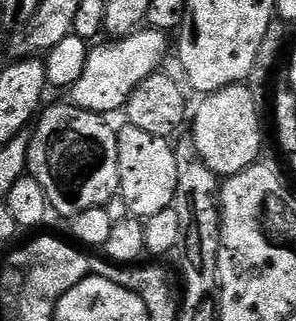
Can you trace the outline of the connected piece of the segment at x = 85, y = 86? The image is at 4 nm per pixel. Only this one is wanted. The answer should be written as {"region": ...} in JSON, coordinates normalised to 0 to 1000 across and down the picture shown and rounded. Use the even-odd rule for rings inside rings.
{"region":[[[490,81],[446,100],[439,112],[416,112],[368,131],[382,137],[331,134],[304,146],[301,190],[280,218],[280,243],[267,243],[267,255],[253,255],[243,268],[240,321],[297,349],[405,352],[443,305],[443,280],[456,280],[456,268],[483,255],[483,243],[497,243],[554,202],[578,162],[571,125],[574,115],[561,103]]]}

